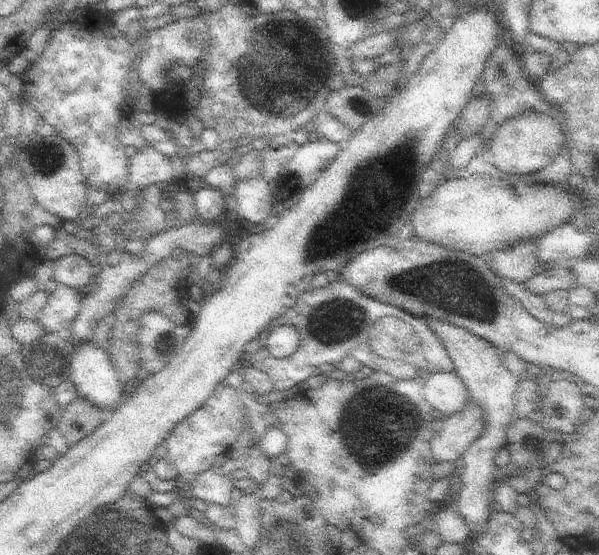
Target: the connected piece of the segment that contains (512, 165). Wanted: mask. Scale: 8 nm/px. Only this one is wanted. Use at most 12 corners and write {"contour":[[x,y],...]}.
{"contour":[[527,111],[491,137],[489,163],[533,175],[559,155],[563,129]]}

